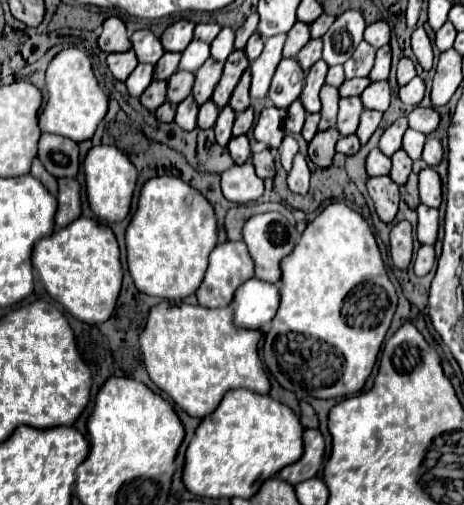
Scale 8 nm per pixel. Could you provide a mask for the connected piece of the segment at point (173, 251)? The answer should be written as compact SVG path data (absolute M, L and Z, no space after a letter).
M176 176L144 182L138 208L126 228L126 262L138 290L166 300L182 300L200 286L208 254L216 246L216 218L206 198Z

